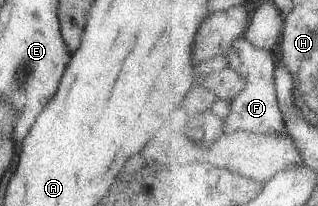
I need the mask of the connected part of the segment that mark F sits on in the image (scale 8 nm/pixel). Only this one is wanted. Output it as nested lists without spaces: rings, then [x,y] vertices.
[[[247,35],[237,38],[229,48],[226,57],[230,68],[233,68],[241,78],[245,78],[243,92],[231,101],[231,110],[224,120],[223,130],[247,131],[259,134],[287,133],[283,112],[279,108],[277,89],[275,86],[275,62],[277,55],[273,49],[261,49],[253,46]]]

